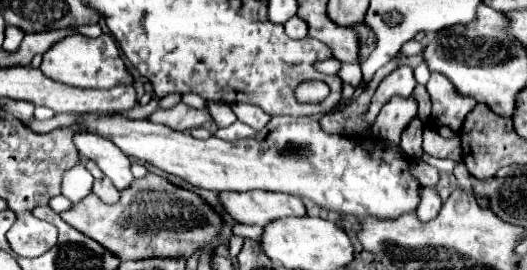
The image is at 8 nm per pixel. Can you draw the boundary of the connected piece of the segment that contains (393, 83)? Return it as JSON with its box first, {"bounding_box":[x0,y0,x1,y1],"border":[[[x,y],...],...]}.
{"bounding_box":[368,66,416,122],"border":[[[398,66],[392,74],[388,74],[378,90],[374,92],[372,96],[372,102],[370,102],[370,108],[368,108],[368,120],[374,122],[374,118],[378,116],[378,110],[396,94],[402,94],[402,96],[410,96],[412,90],[416,86],[416,80],[414,80],[414,72],[410,66]]]}

